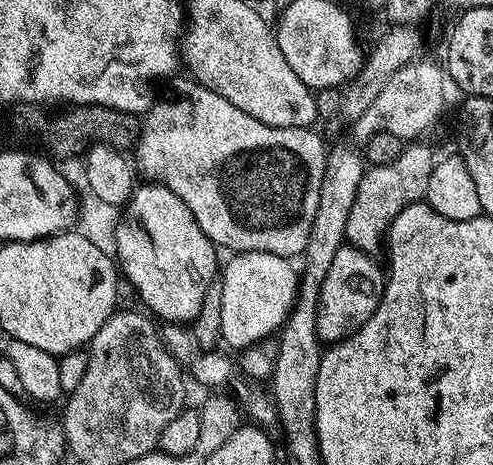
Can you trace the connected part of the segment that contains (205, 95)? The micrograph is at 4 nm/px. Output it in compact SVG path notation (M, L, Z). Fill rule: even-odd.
M194 80L186 81L179 86L176 102L152 105L142 119L139 141L133 150L138 173L181 196L201 232L216 247L224 246L228 252L273 253L290 260L302 255L313 228L313 216L317 216L328 147L323 146L314 129L266 126L261 120L253 120L249 112L229 104L225 96L217 96L217 92Z

